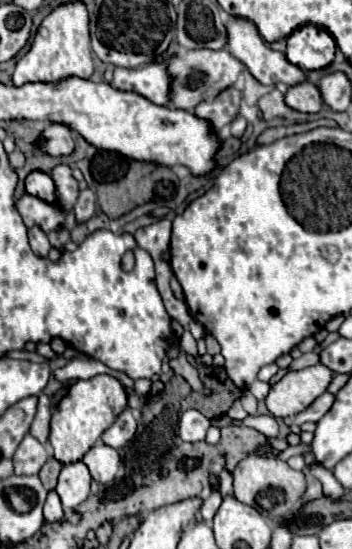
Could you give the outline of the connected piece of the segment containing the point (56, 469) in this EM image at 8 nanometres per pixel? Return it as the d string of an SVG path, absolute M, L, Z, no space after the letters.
M50 455L48 461L44 463L44 467L40 469L38 477L40 477L42 485L44 485L48 491L52 491L52 489L56 487L56 479L58 479L58 475L60 475L60 469L62 469L62 465L60 465L52 455Z

